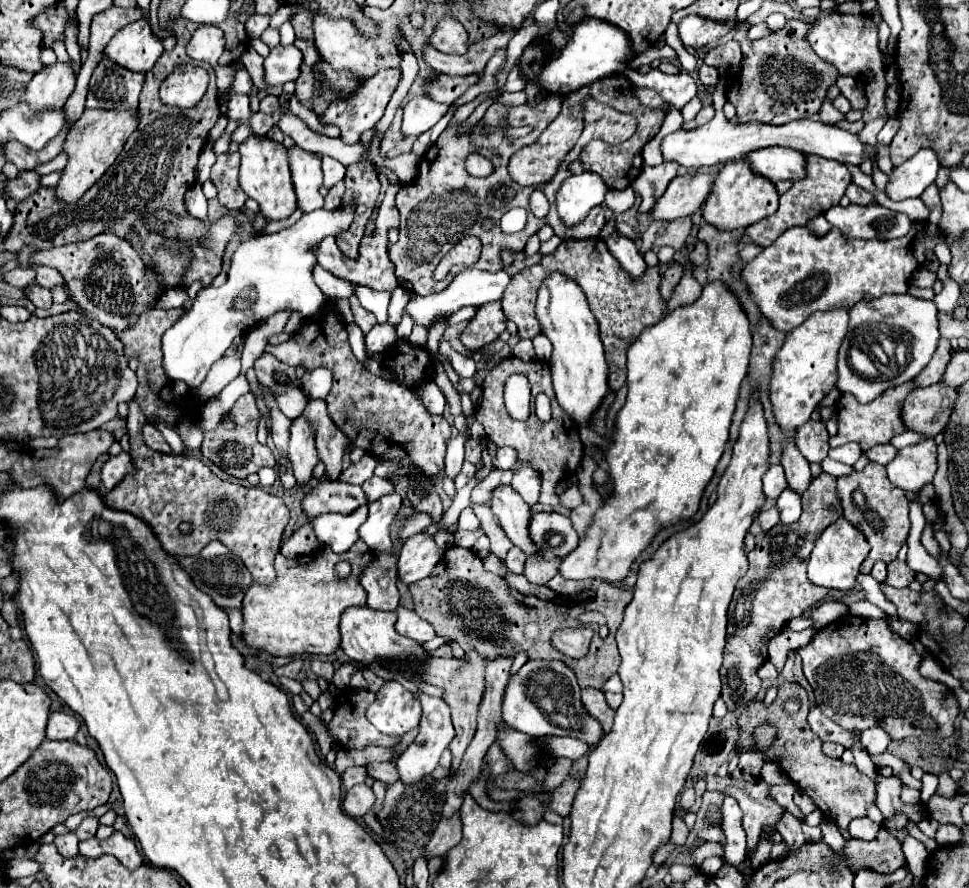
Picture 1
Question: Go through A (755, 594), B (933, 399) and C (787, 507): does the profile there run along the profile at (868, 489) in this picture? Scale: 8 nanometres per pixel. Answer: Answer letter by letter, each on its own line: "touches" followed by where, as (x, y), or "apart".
A: touches (838, 497)
B: apart
C: apart

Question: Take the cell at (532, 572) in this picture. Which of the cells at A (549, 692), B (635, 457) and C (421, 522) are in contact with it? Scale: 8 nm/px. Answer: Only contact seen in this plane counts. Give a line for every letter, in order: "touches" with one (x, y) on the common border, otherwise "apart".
A: apart
B: touches (559, 566)
C: apart

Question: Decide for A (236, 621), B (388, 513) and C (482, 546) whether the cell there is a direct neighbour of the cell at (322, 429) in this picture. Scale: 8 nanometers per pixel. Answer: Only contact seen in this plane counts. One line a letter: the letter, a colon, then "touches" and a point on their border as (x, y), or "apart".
A: apart
B: apart
C: apart

